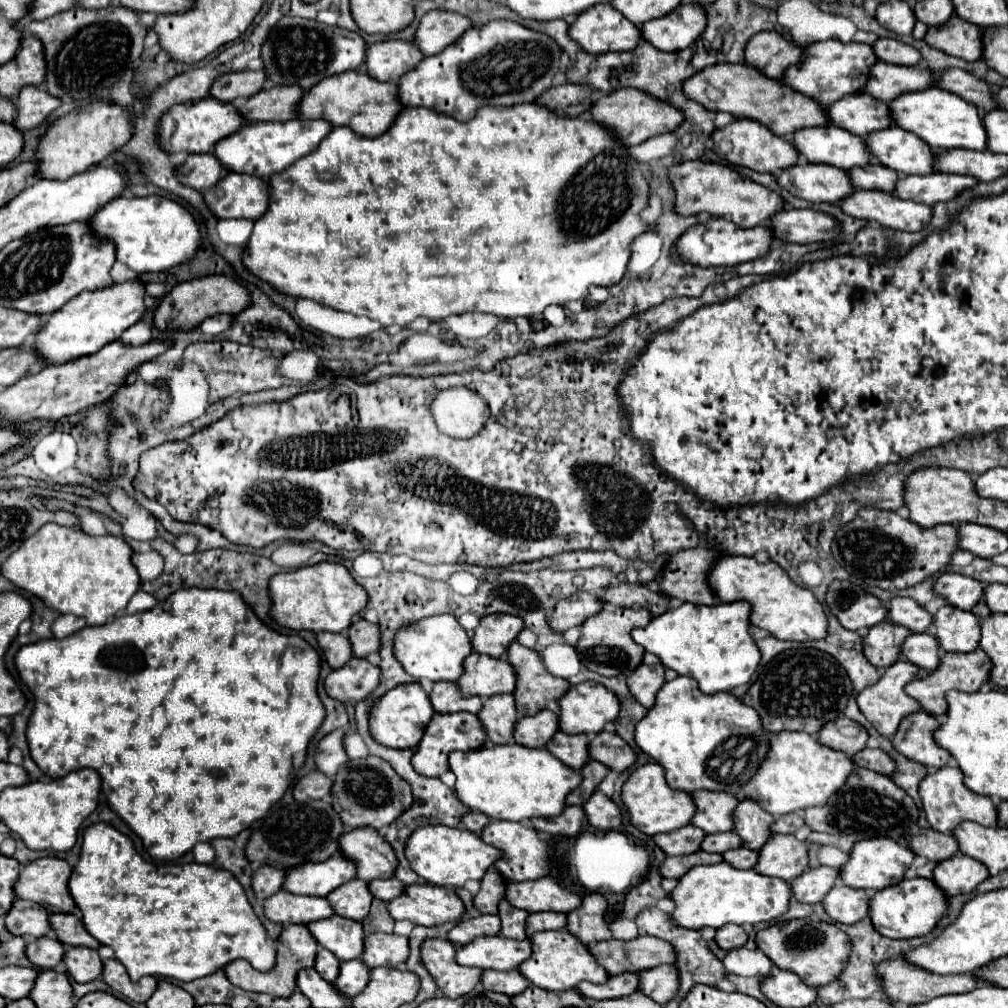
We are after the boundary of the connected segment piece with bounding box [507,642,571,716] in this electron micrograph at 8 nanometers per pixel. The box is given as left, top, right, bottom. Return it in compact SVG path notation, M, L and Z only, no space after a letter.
M513 642L507 650L507 660L517 672L515 702L519 716L535 716L547 708L551 700L559 700L571 684L565 678L553 676L533 648Z

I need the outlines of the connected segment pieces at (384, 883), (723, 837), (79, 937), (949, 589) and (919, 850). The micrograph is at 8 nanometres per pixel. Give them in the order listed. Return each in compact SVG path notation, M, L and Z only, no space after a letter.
M389 878L389 880L373 880L369 882L369 890L375 898L381 898L385 902L397 898L397 894L401 894L401 890L405 888L403 882L397 882L397 878Z
M723 832L723 834L707 834L701 850L705 852L727 852L731 848L741 848L741 838L737 838L737 832Z
M51 914L51 924L57 932L57 938L67 946L85 946L97 950L101 944L85 930L81 916L77 914Z
M945 572L937 578L935 590L951 604L961 610L971 610L973 606L979 604L985 584L977 582L975 578L967 578L963 574L955 572Z
M927 828L919 836L913 836L909 842L909 848L915 854L925 856L933 862L943 862L943 860L947 860L959 852L957 840L953 838L953 834L941 834L933 828Z

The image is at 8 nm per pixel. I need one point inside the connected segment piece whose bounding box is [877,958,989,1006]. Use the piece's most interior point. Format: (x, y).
(904, 984)

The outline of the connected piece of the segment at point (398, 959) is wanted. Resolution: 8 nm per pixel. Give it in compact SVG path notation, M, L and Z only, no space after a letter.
M369 934L365 936L363 962L369 968L389 966L397 968L409 958L409 938L397 934Z

